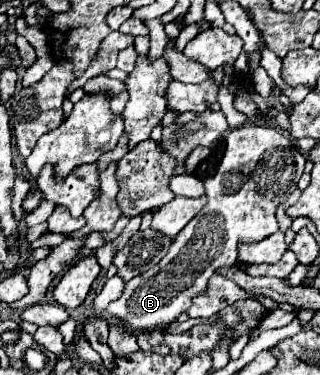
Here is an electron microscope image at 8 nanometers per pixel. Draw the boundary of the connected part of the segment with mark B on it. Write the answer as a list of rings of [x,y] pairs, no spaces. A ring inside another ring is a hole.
[[[244,124],[240,128],[232,129],[228,136],[224,138],[222,146],[222,160],[216,168],[216,174],[208,176],[204,180],[208,204],[184,226],[182,234],[174,238],[168,254],[148,272],[142,276],[132,278],[126,284],[126,290],[122,298],[112,302],[108,306],[108,318],[120,318],[132,332],[142,332],[142,330],[152,330],[156,326],[166,326],[174,322],[182,312],[188,310],[192,298],[200,292],[206,290],[206,284],[210,276],[216,272],[216,268],[222,266],[234,266],[238,260],[238,242],[242,240],[252,240],[258,242],[274,232],[278,232],[278,222],[276,222],[276,206],[280,204],[282,196],[290,196],[296,190],[296,184],[304,172],[304,156],[296,150],[294,142],[286,136],[280,134],[276,128],[270,126],[258,126],[258,124]]]

